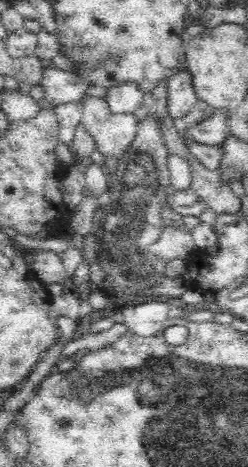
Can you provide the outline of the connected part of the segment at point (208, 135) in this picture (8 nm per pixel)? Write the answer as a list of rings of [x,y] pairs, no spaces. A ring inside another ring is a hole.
[[[219,109],[213,117],[208,120],[188,127],[184,139],[190,142],[201,143],[202,145],[218,146],[230,137],[232,132],[228,128],[228,112],[226,109]]]

